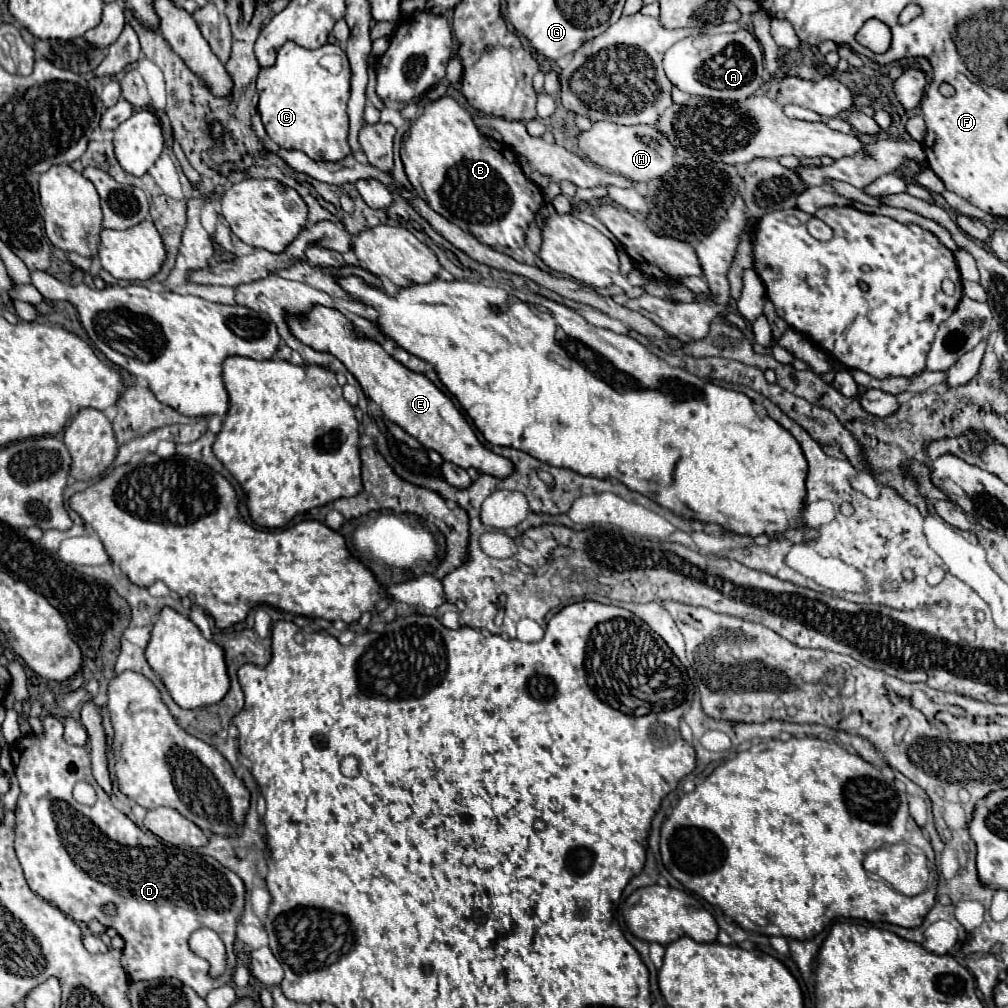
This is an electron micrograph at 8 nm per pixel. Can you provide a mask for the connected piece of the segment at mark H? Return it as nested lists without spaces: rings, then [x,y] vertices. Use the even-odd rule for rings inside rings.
[[[595,122],[591,130],[581,132],[579,148],[595,164],[609,168],[633,182],[649,182],[667,174],[675,164],[675,146],[669,142],[667,134],[655,126],[621,126],[613,122]]]

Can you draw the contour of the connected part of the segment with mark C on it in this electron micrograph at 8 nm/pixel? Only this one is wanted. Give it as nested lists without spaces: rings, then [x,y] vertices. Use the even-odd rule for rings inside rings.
[[[285,42],[285,46],[277,54],[277,62],[273,68],[261,70],[257,80],[259,90],[258,112],[261,112],[263,126],[267,136],[277,142],[281,148],[287,150],[303,150],[313,160],[329,160],[337,162],[349,156],[347,132],[349,132],[349,118],[347,118],[347,100],[349,100],[349,62],[345,58],[345,50],[339,44],[325,44],[317,50],[307,50],[297,46],[295,42]],[[325,54],[337,54],[341,58],[341,72],[331,74],[327,68],[319,64]]]

